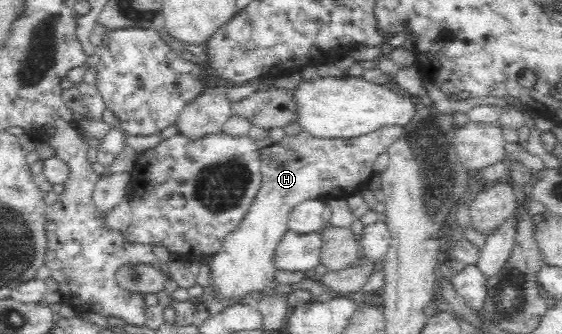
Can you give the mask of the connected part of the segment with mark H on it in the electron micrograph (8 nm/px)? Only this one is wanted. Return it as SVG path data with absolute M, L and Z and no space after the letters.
M381 126L373 132L363 134L357 138L318 138L307 133L304 129L293 136L285 134L279 142L273 142L267 148L259 150L260 172L262 182L259 191L241 224L227 237L224 238L219 252L213 256L212 280L215 293L225 296L241 296L253 290L261 290L266 287L273 287L277 283L273 282L276 272L273 267L273 250L281 240L287 228L287 220L294 207L308 199L347 199L349 196L359 192L362 186L368 184L375 174L374 163L379 155L385 153L404 134L403 126Z

